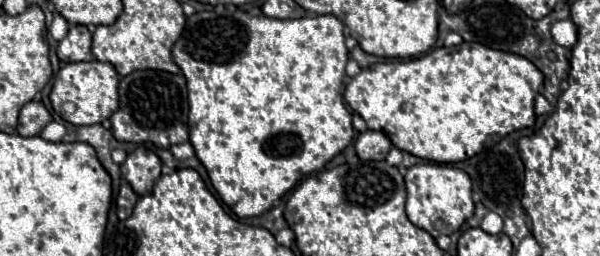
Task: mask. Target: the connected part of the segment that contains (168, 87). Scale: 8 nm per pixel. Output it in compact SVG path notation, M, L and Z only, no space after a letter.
M142 70L120 80L120 108L110 116L112 134L122 142L152 142L170 148L188 140L188 96L182 74Z

